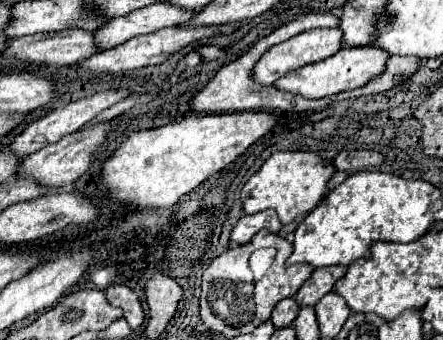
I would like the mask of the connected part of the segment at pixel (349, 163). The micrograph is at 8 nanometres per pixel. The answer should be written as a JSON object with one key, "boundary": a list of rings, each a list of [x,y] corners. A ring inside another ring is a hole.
{"boundary":[[[361,149],[361,151],[341,151],[335,157],[335,167],[339,171],[347,171],[347,173],[357,173],[361,169],[369,169],[369,167],[379,167],[383,163],[383,155],[377,151],[369,151],[369,149]]]}

